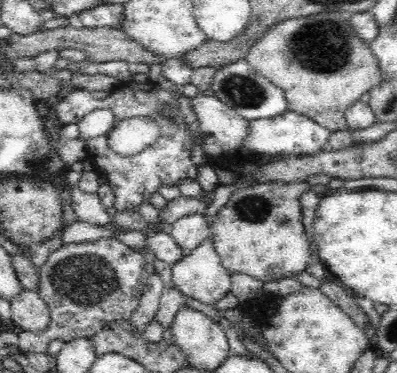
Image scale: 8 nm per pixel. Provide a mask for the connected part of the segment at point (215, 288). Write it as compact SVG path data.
M211 236L203 240L197 248L185 252L178 261L173 263L172 267L172 280L185 296L212 306L230 291L231 276L232 272L222 265L219 255L215 252L214 240Z

